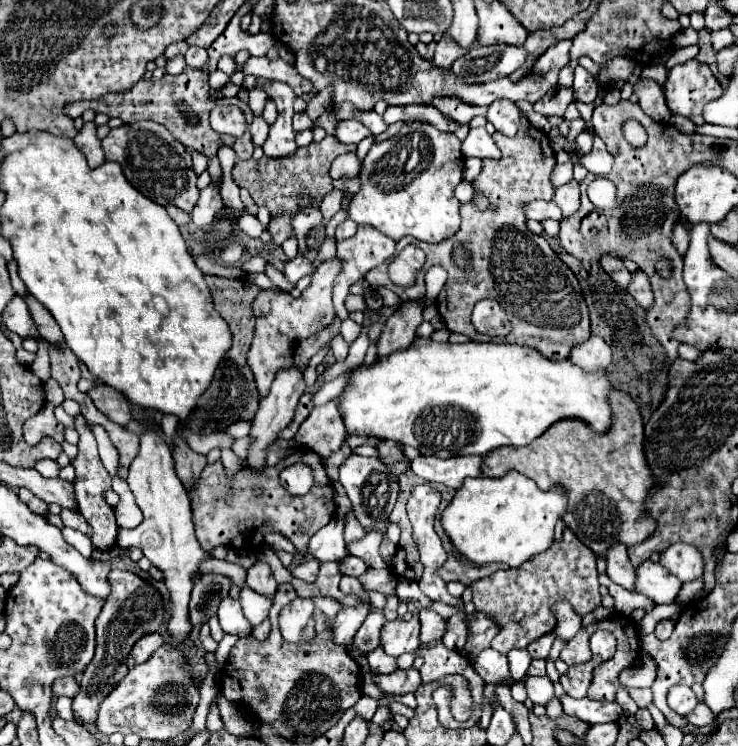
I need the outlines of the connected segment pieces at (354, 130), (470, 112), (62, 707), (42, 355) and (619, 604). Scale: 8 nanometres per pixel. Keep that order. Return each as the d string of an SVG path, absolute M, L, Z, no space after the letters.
M355 119L339 121L339 127L337 127L335 137L337 137L341 143L359 145L359 141L367 137L367 129L365 129L363 123L359 123L359 121L355 121Z
M435 97L427 105L433 105L435 109L439 109L441 113L447 113L451 119L459 123L469 123L473 117L487 113L487 107L475 107L475 105L471 107L469 103L463 103L461 99L451 99L451 97Z
M59 697L57 703L55 703L55 709L57 709L57 715L61 719L67 719L67 721L75 721L73 717L73 709L71 709L71 697Z
M41 337L36 340L38 344L38 351L36 358L30 367L30 370L36 375L42 382L46 382L51 377L50 374L50 359L48 346L49 344Z
M599 575L599 581L601 581L601 585L605 585L609 589L609 595L613 597L615 610L619 615L629 617L637 608L644 608L646 613L649 613L655 606L655 603L648 597L627 591L621 585L615 585L607 575Z

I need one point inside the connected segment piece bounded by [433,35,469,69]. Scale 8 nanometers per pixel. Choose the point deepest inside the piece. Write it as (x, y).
(446, 52)

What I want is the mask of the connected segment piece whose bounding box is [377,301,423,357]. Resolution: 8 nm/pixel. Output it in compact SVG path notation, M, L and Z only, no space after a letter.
M405 301L397 313L393 313L377 341L377 357L387 357L399 349L407 349L415 339L415 329L423 321L423 309L415 301Z

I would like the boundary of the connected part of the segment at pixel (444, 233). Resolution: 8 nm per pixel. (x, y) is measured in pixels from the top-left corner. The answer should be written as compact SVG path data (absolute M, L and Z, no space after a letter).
M429 123L405 125L395 137L375 143L361 169L361 191L349 203L349 217L367 223L399 241L411 235L425 243L441 243L461 227L459 201L453 189L463 181L461 141Z

